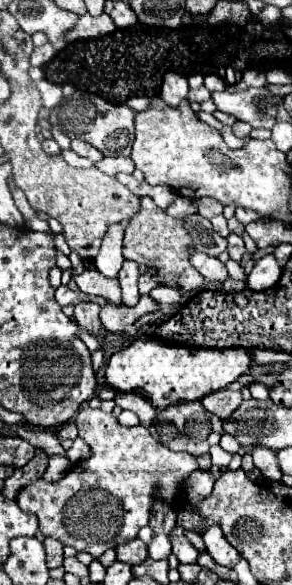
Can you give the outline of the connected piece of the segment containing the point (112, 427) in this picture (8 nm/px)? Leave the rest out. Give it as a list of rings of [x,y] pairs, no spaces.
[[[83,406],[74,422],[78,436],[91,448],[91,458],[77,462],[57,482],[39,478],[21,488],[17,504],[39,518],[39,530],[45,536],[99,558],[109,548],[137,538],[139,528],[149,524],[155,500],[173,506],[179,486],[183,496],[183,484],[191,472],[199,470],[199,464],[191,454],[171,452],[161,446],[149,428],[125,428],[113,414],[105,414],[103,410]]]

